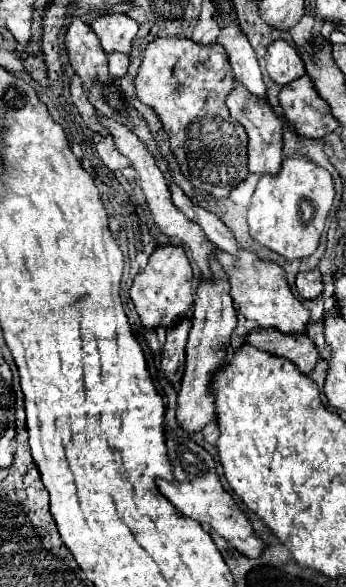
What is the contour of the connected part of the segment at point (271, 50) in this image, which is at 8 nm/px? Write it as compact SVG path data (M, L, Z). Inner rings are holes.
M274 41L268 47L266 53L266 71L270 75L270 79L274 83L278 83L280 87L288 85L294 79L300 79L306 71L304 71L304 63L300 53L296 51L296 47L292 47L286 41Z

